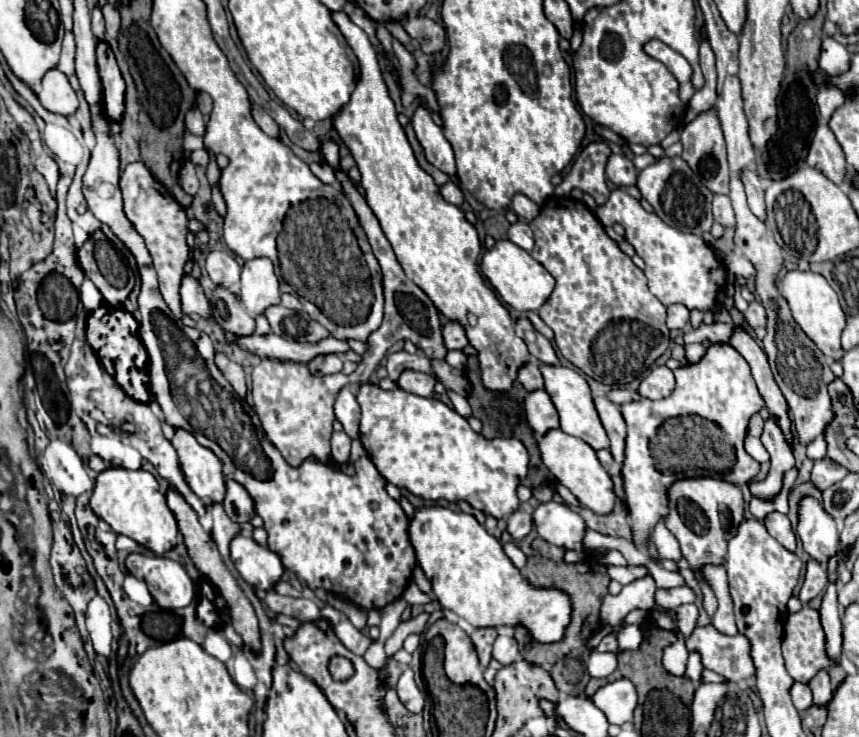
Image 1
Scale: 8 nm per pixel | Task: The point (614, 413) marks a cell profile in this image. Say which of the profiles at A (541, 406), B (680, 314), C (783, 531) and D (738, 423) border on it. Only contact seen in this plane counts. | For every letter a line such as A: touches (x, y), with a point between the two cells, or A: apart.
A: apart
B: apart
C: apart
D: touches (625, 434)

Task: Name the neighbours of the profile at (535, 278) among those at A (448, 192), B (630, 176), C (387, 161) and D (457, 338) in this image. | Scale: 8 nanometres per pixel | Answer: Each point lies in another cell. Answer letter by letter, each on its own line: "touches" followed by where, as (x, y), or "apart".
A: apart
B: apart
C: touches (488, 282)
D: apart

